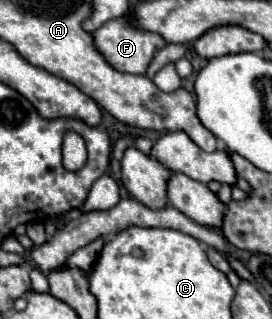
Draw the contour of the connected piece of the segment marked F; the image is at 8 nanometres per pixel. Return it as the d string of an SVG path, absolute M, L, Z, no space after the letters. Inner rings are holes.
M127 16L109 20L95 30L93 44L115 70L127 74L143 74L153 52L165 46L161 36L135 28Z

